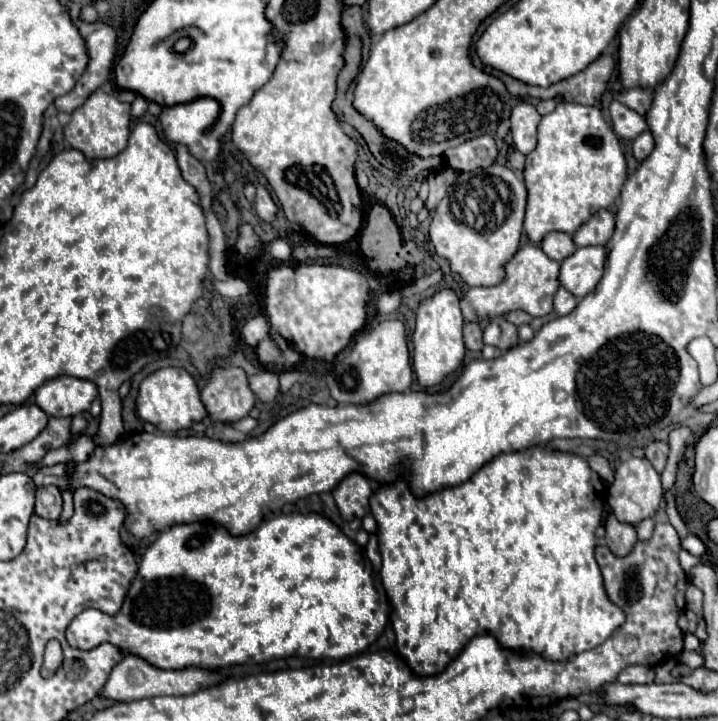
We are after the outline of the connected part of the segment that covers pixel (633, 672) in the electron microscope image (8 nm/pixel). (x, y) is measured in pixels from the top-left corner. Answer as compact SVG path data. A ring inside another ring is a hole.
M632 664L624 668L618 676L620 684L652 684L654 682L654 670L642 664Z

